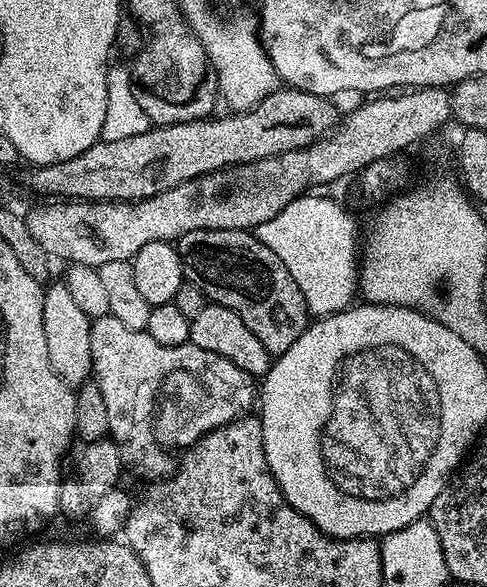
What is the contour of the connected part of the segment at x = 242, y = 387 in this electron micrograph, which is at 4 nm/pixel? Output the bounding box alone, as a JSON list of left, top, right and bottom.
[91,315,257,482]

